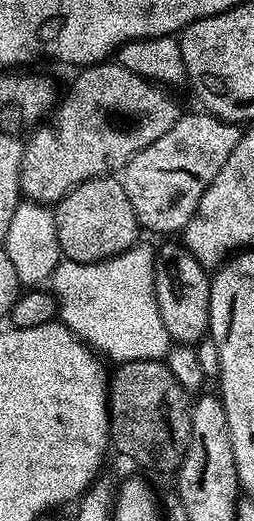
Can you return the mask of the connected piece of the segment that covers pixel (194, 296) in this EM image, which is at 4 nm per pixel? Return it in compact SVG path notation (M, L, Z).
M184 244L165 245L156 250L154 259L155 299L170 342L196 346L209 332L210 274L185 249Z

